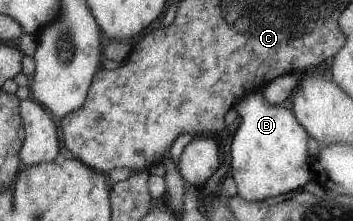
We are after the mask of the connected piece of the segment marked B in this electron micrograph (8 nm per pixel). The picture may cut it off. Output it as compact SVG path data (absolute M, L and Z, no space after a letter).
M261 89L248 93L234 106L241 119L229 146L229 176L235 182L236 195L245 202L261 202L287 192L302 188L311 177L311 156L307 149L307 134L297 123L293 114L281 106L268 104Z

